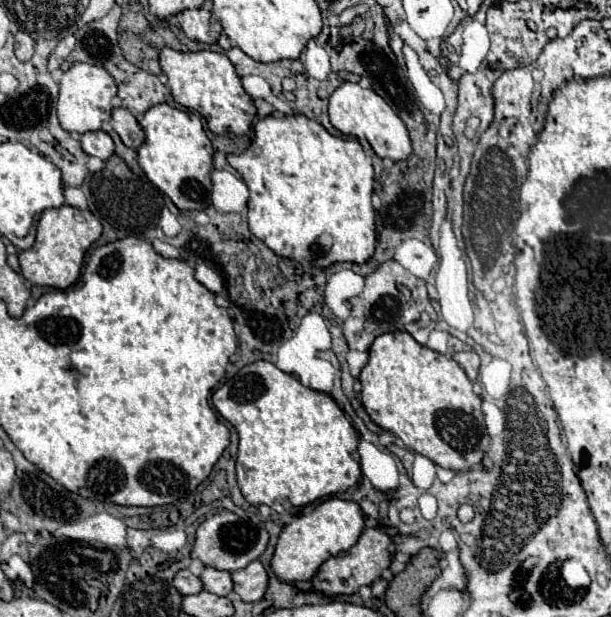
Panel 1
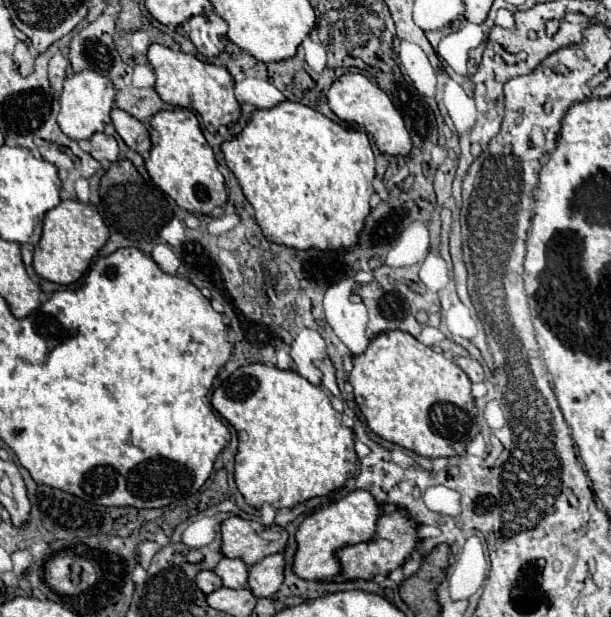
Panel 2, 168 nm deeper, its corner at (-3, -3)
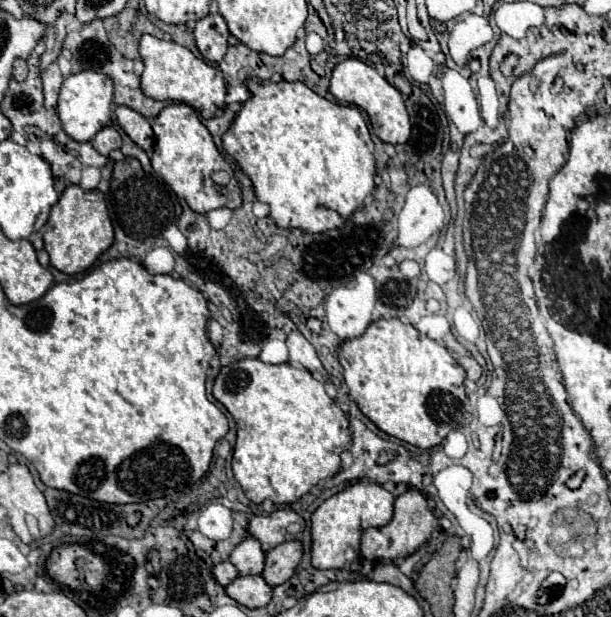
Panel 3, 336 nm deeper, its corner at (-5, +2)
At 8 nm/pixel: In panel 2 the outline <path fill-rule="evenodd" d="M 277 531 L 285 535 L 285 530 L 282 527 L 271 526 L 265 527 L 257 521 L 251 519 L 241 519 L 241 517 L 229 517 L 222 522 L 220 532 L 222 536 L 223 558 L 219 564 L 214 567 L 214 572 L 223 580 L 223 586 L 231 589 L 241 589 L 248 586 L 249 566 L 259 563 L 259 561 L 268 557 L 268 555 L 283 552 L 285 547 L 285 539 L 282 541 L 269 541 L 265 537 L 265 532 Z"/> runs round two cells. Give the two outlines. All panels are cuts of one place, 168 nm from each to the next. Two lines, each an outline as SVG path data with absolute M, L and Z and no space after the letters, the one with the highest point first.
M229 517L222 522L220 532L222 536L223 555L230 559L243 559L247 566L255 565L268 555L283 552L285 539L282 541L269 541L265 532L277 531L285 535L282 527L265 527L251 519Z
M223 556L214 572L223 580L223 586L231 589L241 589L248 586L249 566L243 559L230 559Z

